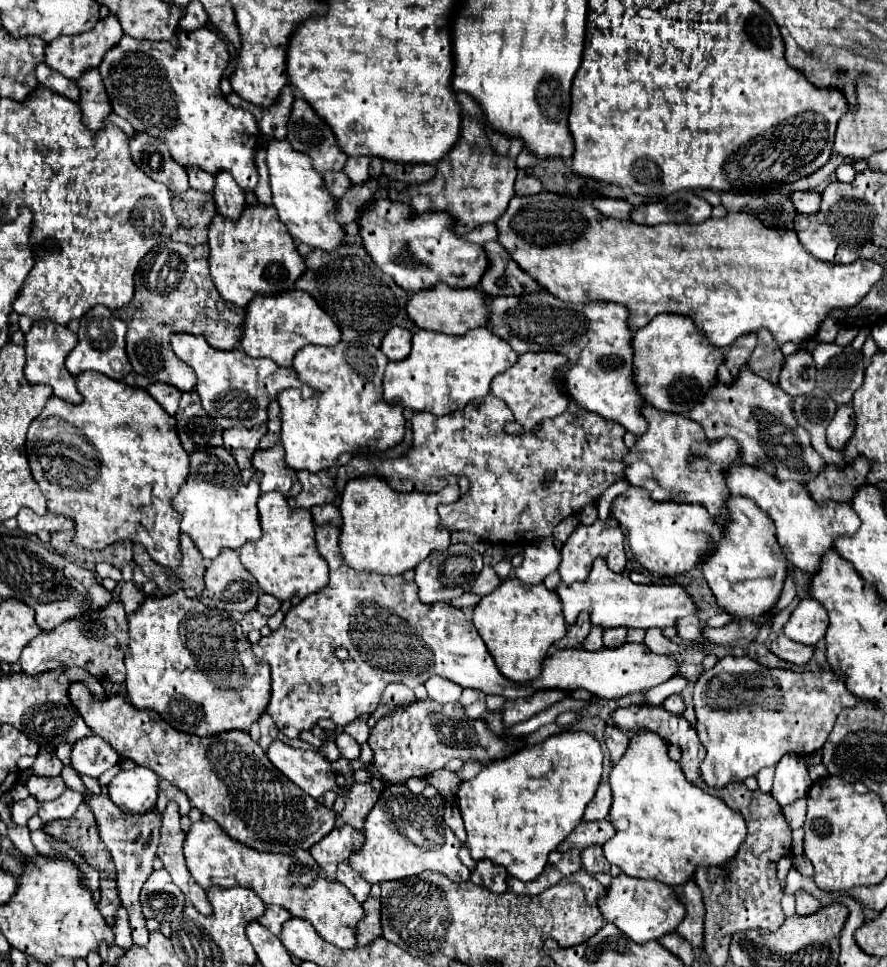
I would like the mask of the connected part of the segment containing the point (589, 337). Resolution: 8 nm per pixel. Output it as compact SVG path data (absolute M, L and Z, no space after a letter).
M547 290L533 292L527 296L499 296L491 298L487 296L487 308L491 312L491 332L499 338L503 338L517 354L523 352L559 352L569 358L575 368L565 374L565 388L571 394L571 398L585 410L595 412L603 416L605 420L613 420L621 424L627 432L641 436L647 430L647 420L641 414L641 402L643 398L637 392L635 380L633 380L633 332L627 324L629 310L623 304L613 302L587 302L587 304L571 304L563 302L555 296L551 296Z

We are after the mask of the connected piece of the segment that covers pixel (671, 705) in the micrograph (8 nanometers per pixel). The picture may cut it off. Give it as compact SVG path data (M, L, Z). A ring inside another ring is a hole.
M673 694L669 696L665 702L663 702L663 708L667 712L673 712L673 714L683 714L685 712L685 704L683 704L683 698L679 694Z

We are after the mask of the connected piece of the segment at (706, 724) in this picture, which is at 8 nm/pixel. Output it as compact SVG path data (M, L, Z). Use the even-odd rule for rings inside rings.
M721 658L711 670L703 672L695 682L693 692L695 714L697 714L697 736L705 748L705 760L699 766L699 774L707 786L723 788L731 782L743 782L755 776L761 768L775 766L783 754L807 756L817 752L843 708L857 704L857 698L845 688L839 674L827 670L805 670L793 672L785 668L767 668L751 658Z

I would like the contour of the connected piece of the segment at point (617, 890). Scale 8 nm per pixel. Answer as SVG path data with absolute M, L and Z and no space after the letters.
M619 874L607 886L607 894L599 898L599 910L605 916L605 922L615 924L621 932L625 932L631 940L643 944L647 940L659 940L661 936L675 932L679 922L685 916L683 904L677 900L671 886L655 880L635 880L627 874Z

